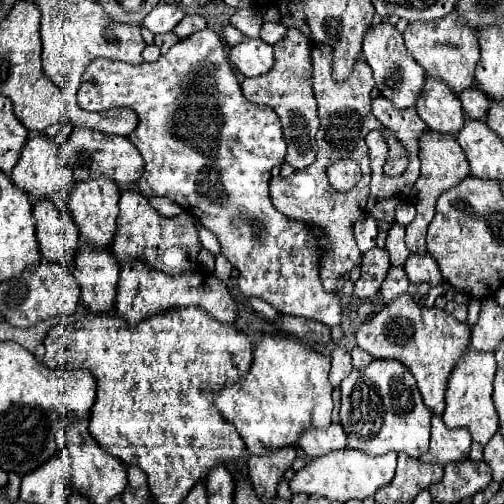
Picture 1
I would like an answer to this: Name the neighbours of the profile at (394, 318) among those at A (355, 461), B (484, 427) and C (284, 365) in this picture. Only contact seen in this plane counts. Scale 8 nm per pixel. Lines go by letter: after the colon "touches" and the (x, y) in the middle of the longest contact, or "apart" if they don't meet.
A: apart
B: touches (448, 378)
C: apart

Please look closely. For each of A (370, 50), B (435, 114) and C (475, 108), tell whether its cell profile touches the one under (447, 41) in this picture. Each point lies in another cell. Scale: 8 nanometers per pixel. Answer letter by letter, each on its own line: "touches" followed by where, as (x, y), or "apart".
A: touches (412, 56)
B: touches (444, 82)
C: touches (466, 90)

